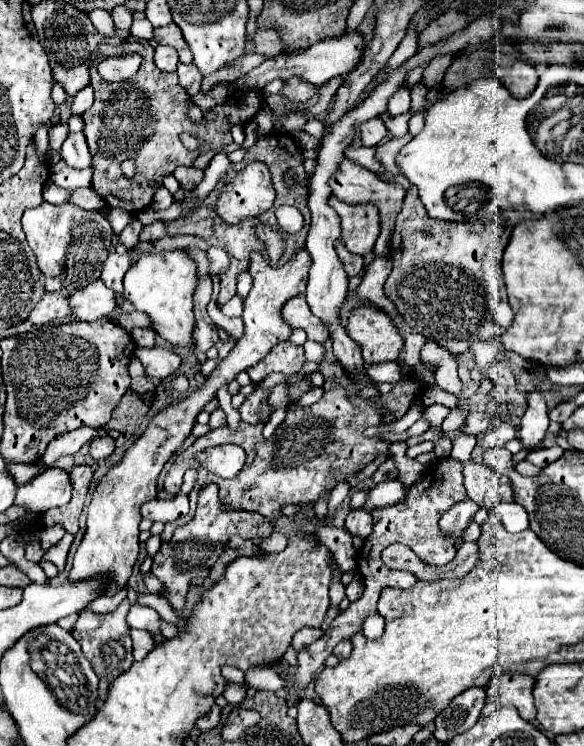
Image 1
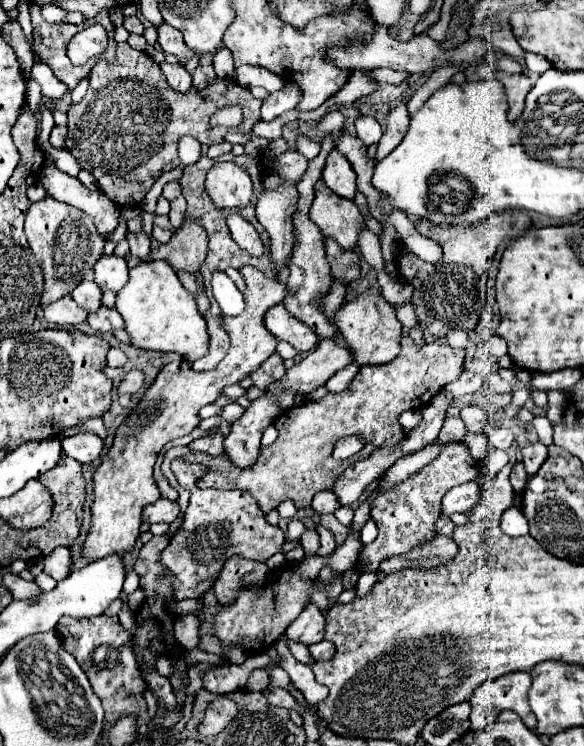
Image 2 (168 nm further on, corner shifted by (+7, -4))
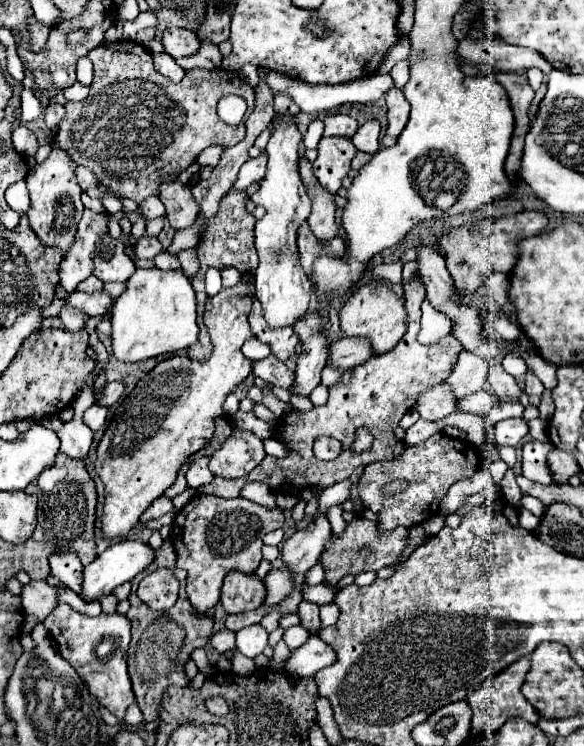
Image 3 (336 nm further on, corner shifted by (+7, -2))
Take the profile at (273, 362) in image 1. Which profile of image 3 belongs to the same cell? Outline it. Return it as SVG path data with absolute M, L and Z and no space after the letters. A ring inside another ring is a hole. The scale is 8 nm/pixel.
M272 356L256 360L252 364L252 374L280 388L290 388L290 382L294 382L294 372L284 362L278 362L278 358Z

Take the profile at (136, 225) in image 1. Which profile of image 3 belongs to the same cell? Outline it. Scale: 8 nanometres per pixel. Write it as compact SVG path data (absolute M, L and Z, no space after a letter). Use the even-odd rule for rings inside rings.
M140 238L136 242L136 256L138 258L154 258L156 254L162 252L162 246L158 242L158 238Z

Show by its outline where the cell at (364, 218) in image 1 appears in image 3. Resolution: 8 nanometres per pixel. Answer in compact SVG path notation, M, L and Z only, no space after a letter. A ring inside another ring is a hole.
M300 156L298 158L298 172L302 176L306 194L312 200L312 212L308 216L310 230L318 240L330 240L334 234L338 234L338 224L336 224L336 206L332 200L332 194L314 178L312 174L312 164Z

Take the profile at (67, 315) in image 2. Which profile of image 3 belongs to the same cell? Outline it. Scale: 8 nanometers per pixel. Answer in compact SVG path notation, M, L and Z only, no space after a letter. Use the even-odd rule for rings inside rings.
M104 290L92 294L74 292L66 298L66 302L78 310L84 310L88 316L106 316L106 312L110 312L114 306L114 298Z

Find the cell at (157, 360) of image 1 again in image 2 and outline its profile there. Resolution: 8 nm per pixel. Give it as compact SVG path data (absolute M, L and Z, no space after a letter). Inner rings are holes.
M134 368L134 370L126 372L126 376L122 378L122 384L120 384L118 392L120 392L120 394L126 394L126 392L134 394L134 392L138 392L138 390L142 388L142 384L144 384L144 378L146 378L144 370L138 370L138 368Z

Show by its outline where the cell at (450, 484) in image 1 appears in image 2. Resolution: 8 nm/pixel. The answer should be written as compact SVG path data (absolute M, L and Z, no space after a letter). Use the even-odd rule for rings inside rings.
M462 442L448 444L434 462L430 462L428 466L424 466L416 474L412 474L406 482L394 486L388 492L378 494L372 502L374 522L378 526L378 536L374 542L362 546L362 552L360 552L358 564L356 564L358 574L362 574L362 572L378 574L380 562L386 556L406 554L406 552L418 548L420 544L426 544L432 538L436 538L436 534L438 534L436 520L440 518L442 496L450 488L474 480L479 475L479 470L474 468L475 466L479 469L477 461L470 456L470 450L466 448L466 444L462 444Z

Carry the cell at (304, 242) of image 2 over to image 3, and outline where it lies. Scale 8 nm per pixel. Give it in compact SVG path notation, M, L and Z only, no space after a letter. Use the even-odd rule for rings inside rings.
M316 310L312 316L304 316L296 322L294 330L302 342L302 352L296 360L296 380L292 384L292 392L296 396L310 396L310 392L320 382L322 366L328 362L326 352L326 334L322 332L322 316Z

